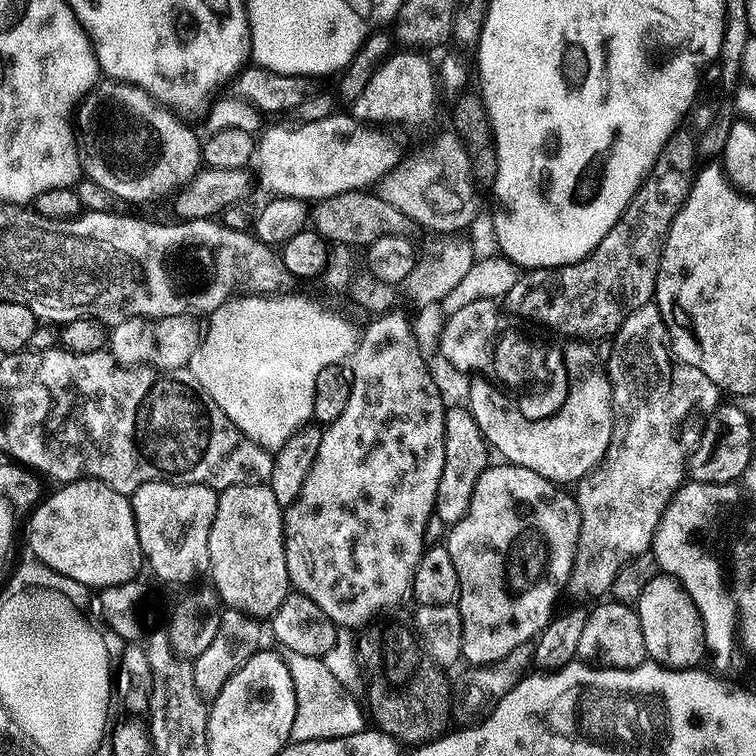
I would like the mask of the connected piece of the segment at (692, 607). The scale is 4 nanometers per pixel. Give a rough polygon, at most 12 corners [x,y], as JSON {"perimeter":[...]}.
{"perimeter":[[672,576],[635,604],[648,660],[696,668],[704,620]]}

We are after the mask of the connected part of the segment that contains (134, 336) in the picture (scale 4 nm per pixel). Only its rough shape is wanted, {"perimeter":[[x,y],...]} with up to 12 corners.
{"perimeter":[[135,316],[106,344],[125,366],[182,368],[200,345],[190,316]]}

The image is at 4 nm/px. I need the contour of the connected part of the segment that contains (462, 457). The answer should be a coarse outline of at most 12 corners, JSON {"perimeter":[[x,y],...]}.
{"perimeter":[[467,407],[444,413],[435,515],[470,510],[490,445]]}

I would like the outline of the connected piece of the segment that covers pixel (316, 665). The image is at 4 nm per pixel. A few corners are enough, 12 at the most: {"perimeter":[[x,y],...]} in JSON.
{"perimeter":[[289,653],[294,742],[364,731],[321,657]]}

